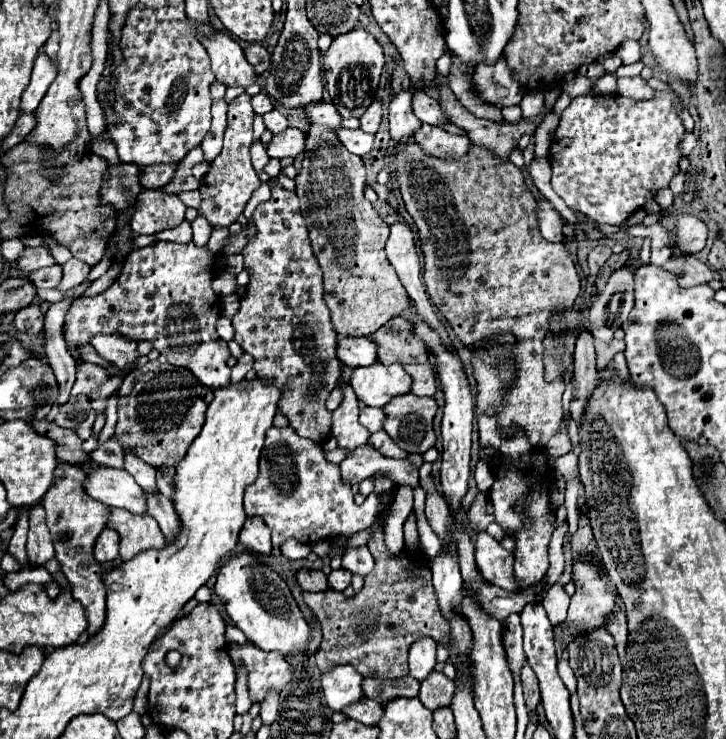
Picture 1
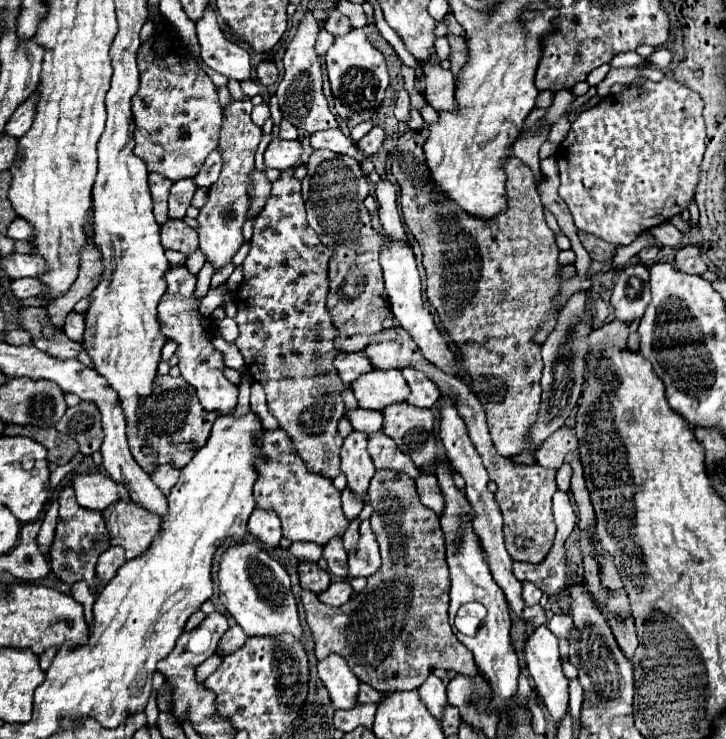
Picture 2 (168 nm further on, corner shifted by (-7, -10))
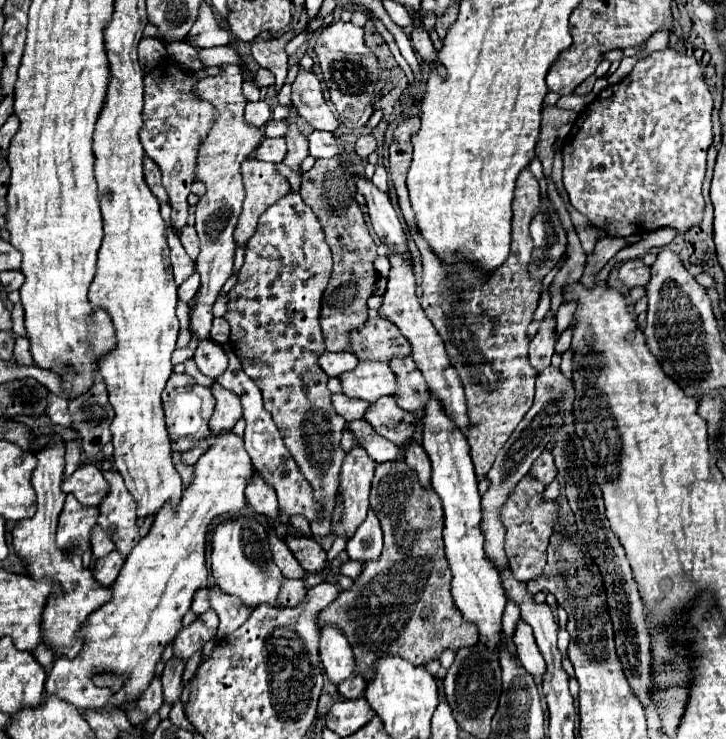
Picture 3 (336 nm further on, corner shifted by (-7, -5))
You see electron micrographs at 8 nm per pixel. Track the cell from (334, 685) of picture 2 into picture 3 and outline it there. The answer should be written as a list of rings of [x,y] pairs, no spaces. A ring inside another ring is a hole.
[[[324,627],[320,631],[320,661],[328,679],[336,687],[354,675],[354,657],[350,643],[336,627]]]

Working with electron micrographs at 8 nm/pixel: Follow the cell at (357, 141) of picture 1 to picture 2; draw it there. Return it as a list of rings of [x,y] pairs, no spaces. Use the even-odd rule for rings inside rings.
[[[340,128],[322,130],[322,132],[312,134],[310,144],[312,144],[312,148],[314,148],[314,150],[326,148],[326,150],[330,150],[330,152],[334,152],[334,154],[352,156],[352,158],[356,158],[358,162],[362,162],[362,160],[366,158],[366,156],[358,150],[358,146],[356,146],[350,138],[346,138],[346,136],[340,132]]]

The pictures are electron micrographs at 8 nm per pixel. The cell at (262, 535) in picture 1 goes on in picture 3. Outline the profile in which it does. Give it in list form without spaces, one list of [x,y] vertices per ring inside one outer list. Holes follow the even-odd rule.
[[[254,475],[252,481],[250,481],[250,485],[246,487],[246,499],[248,499],[248,505],[254,509],[254,513],[266,515],[266,517],[274,519],[276,523],[280,521],[276,493],[258,475]]]

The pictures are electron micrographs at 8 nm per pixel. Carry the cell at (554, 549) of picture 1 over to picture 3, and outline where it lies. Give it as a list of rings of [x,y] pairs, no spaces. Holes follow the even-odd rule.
[[[408,443],[408,447],[406,447],[406,463],[408,463],[410,469],[414,469],[418,473],[418,479],[420,479],[422,487],[430,489],[430,475],[432,475],[430,459],[428,459],[426,451],[418,443]]]

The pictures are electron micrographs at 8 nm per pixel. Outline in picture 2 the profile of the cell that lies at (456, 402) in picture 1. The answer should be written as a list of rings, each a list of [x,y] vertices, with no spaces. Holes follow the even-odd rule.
[[[386,236],[386,244],[382,246],[382,254],[380,254],[380,264],[384,268],[384,282],[386,282],[386,292],[390,296],[390,308],[392,308],[392,314],[394,318],[400,322],[400,326],[414,338],[414,342],[418,344],[422,356],[432,362],[436,368],[444,370],[444,372],[450,372],[450,374],[456,374],[458,370],[458,360],[454,358],[454,354],[450,352],[446,340],[444,340],[444,334],[436,328],[434,324],[434,318],[430,314],[430,310],[424,308],[424,302],[422,302],[422,290],[420,290],[420,274],[418,274],[418,268],[416,268],[416,258],[414,258],[414,252],[412,248],[406,244],[406,242],[398,242],[390,236]]]

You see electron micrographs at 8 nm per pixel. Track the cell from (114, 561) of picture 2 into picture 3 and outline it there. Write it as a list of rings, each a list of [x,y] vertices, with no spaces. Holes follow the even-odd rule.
[[[114,549],[112,553],[108,553],[106,557],[102,557],[94,563],[92,575],[98,583],[102,583],[104,587],[110,587],[114,583],[114,579],[118,577],[122,565],[124,565],[124,557]]]

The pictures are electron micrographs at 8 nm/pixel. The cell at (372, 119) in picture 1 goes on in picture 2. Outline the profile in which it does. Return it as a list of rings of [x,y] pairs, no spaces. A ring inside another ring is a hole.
[[[374,126],[374,128],[358,142],[358,146],[360,146],[360,150],[362,150],[366,156],[372,156],[372,154],[378,152],[378,148],[382,146],[382,142],[384,142],[384,130],[382,130],[380,126]]]

